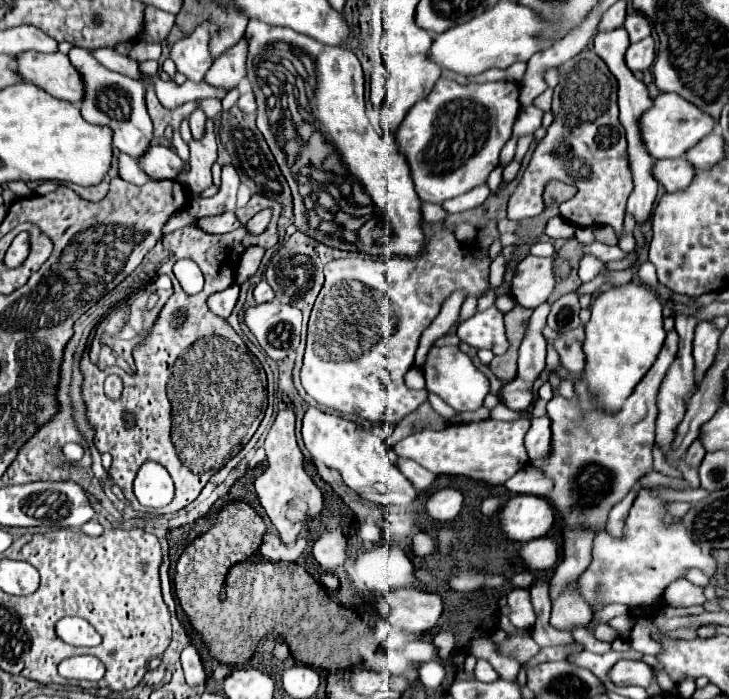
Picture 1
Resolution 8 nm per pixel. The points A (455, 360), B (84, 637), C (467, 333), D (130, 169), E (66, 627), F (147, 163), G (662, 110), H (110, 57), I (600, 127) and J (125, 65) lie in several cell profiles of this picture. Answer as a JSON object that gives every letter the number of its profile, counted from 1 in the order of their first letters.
{"A":1,"B":2,"C":3,"D":4,"E":2,"F":5,"G":6,"H":7,"I":8,"J":7}

